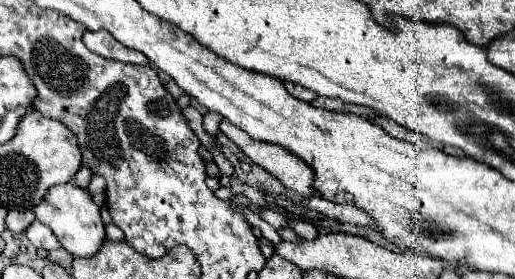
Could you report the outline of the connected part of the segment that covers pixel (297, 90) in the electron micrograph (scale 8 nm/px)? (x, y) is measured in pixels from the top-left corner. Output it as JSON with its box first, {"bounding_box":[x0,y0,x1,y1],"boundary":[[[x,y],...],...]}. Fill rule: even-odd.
{"bounding_box":[284,82,316,102],"boundary":[[[284,82],[284,86],[286,86],[286,90],[294,96],[294,98],[298,98],[298,100],[306,100],[306,102],[312,102],[314,98],[316,98],[316,92],[310,92],[308,88],[304,88],[304,86],[300,86],[300,84],[292,84],[292,82]]]}

